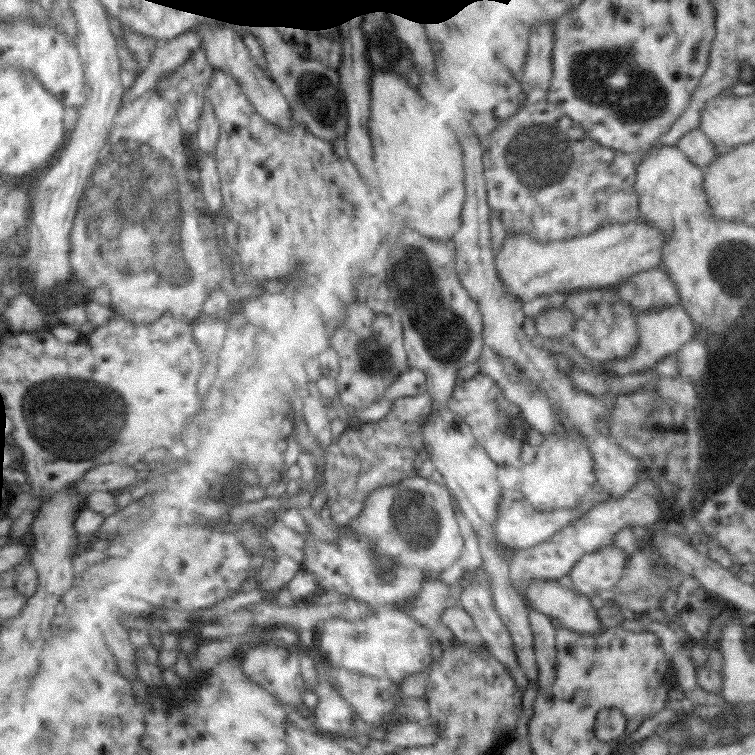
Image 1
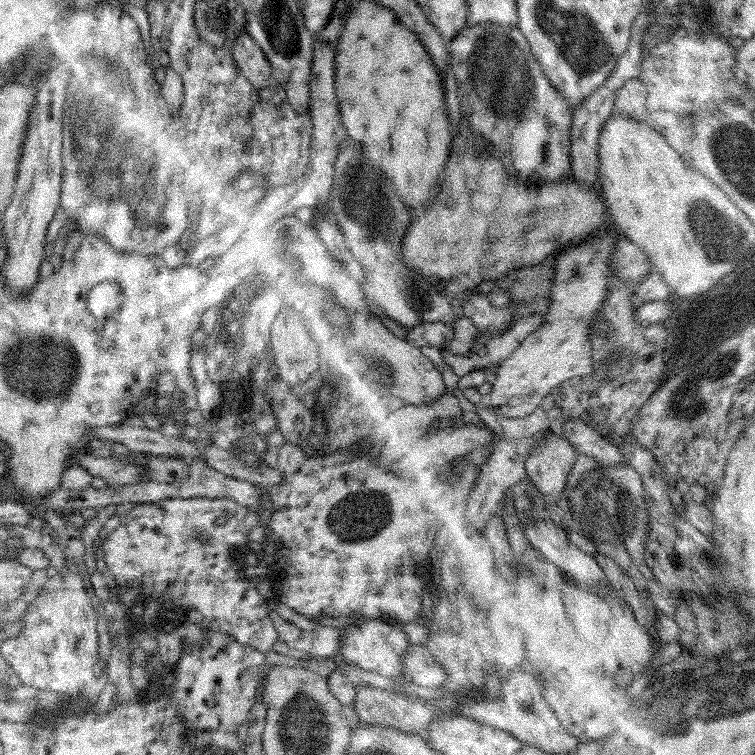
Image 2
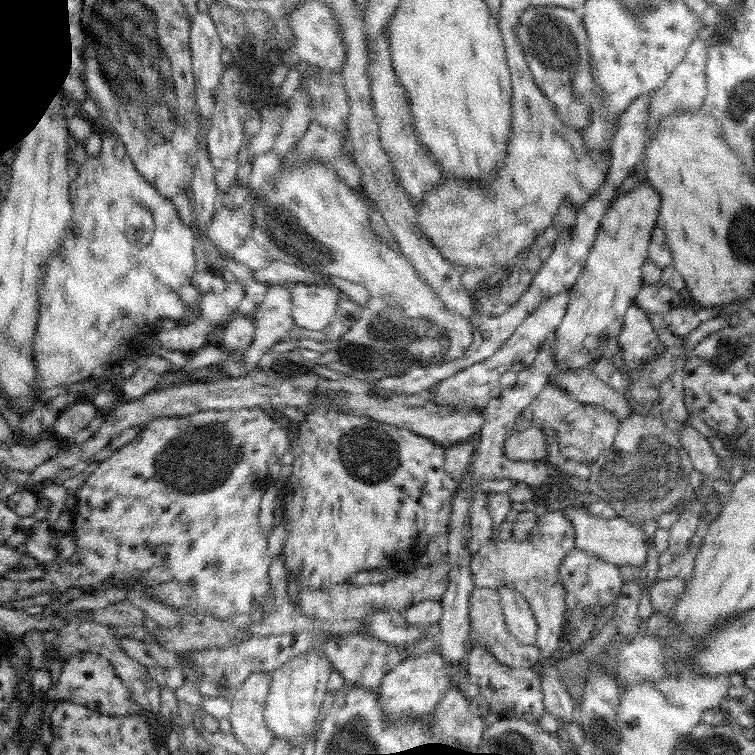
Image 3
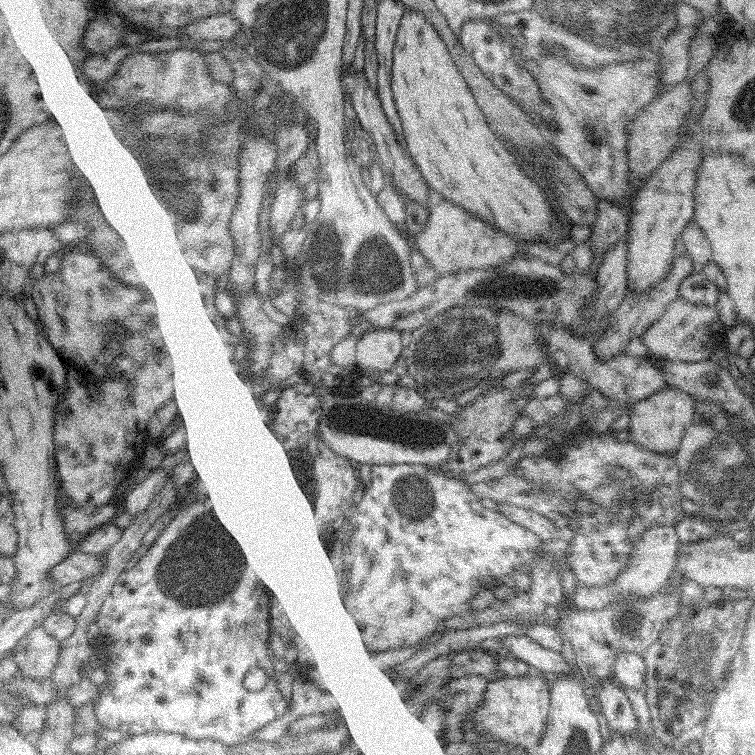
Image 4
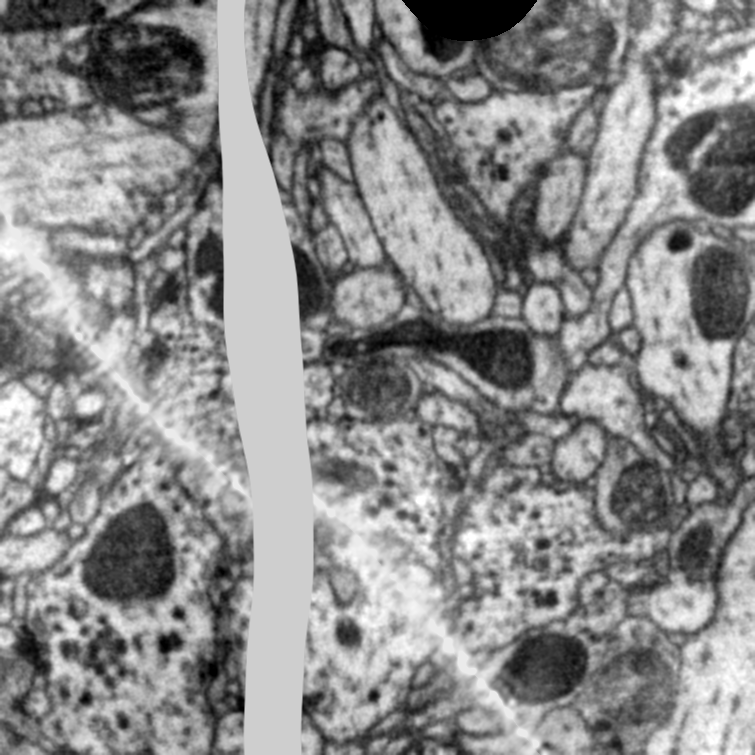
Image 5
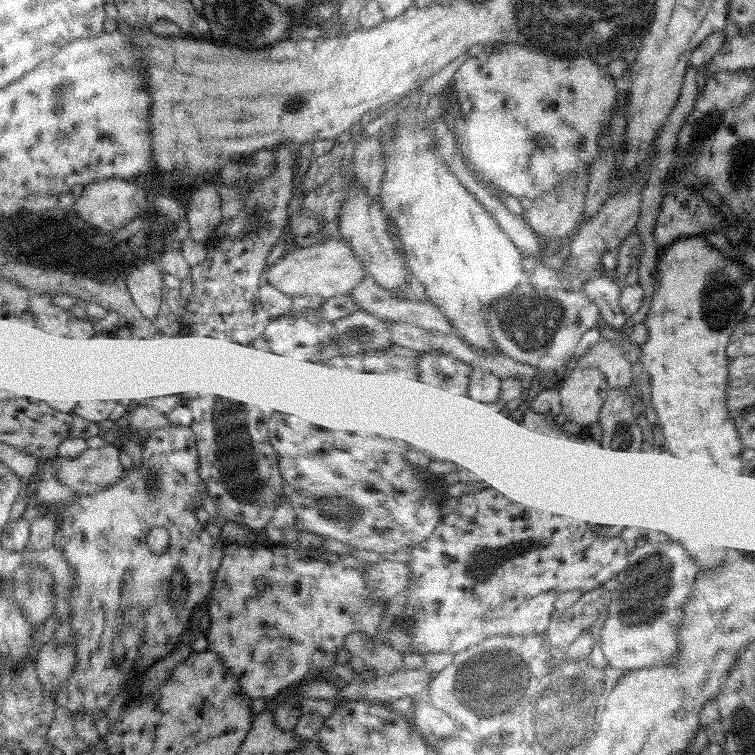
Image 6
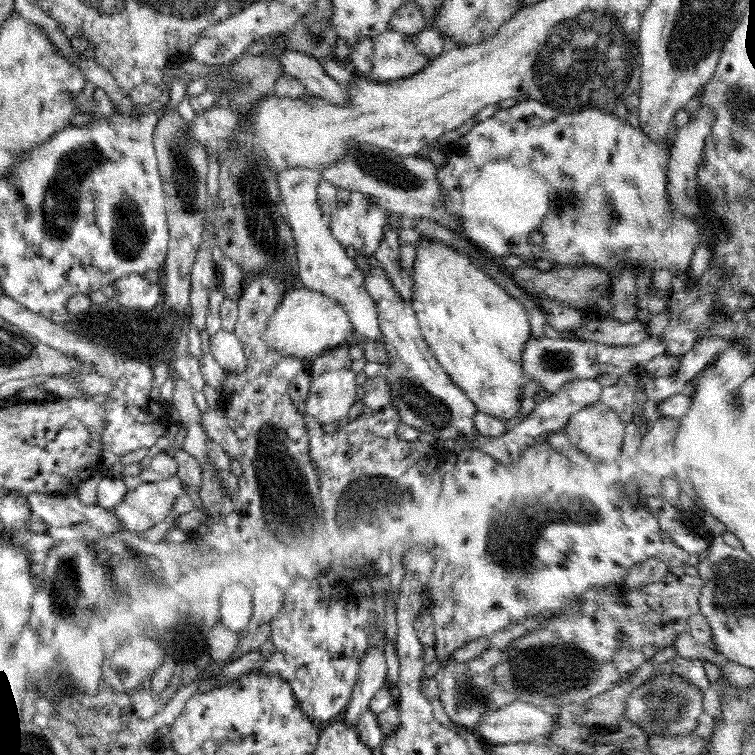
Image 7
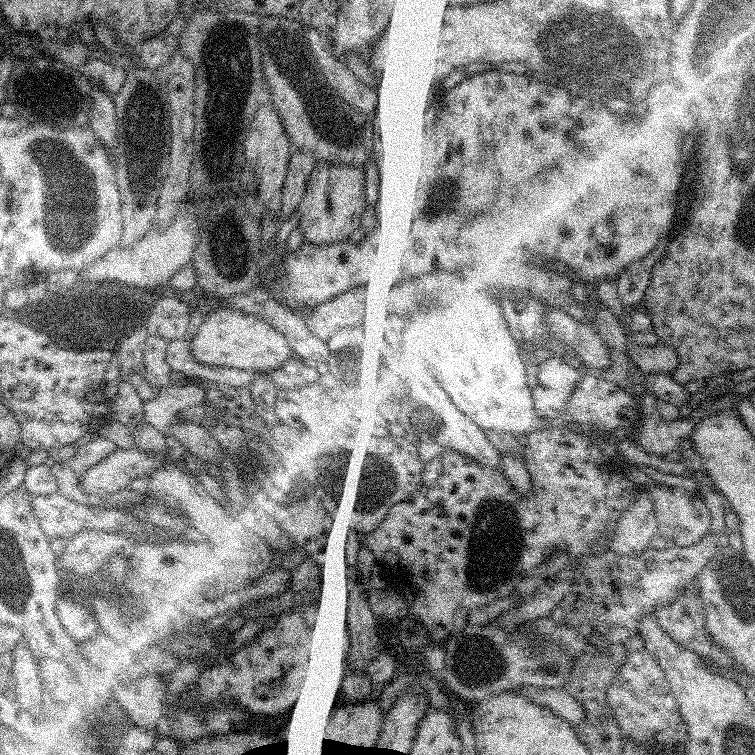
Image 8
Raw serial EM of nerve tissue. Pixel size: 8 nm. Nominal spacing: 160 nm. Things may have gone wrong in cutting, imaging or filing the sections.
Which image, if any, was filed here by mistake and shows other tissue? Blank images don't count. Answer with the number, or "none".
none

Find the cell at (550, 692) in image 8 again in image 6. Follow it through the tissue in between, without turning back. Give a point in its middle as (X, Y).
(430, 722)

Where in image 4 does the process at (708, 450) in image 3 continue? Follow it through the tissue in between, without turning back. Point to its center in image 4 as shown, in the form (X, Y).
(703, 381)

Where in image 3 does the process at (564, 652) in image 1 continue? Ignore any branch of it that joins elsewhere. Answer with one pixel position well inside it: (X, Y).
(590, 581)

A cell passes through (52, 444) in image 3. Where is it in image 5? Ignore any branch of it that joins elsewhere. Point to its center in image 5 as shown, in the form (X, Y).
(11, 555)

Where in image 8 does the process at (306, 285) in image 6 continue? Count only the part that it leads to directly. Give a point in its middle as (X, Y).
(232, 339)

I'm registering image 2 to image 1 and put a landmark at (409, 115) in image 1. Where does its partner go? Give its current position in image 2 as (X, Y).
(368, 14)

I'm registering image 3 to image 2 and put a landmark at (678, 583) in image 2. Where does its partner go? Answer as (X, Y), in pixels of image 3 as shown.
(684, 530)

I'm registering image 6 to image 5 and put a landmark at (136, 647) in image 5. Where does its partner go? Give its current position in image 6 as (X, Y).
(137, 585)

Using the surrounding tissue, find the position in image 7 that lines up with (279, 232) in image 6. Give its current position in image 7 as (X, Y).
(293, 262)

